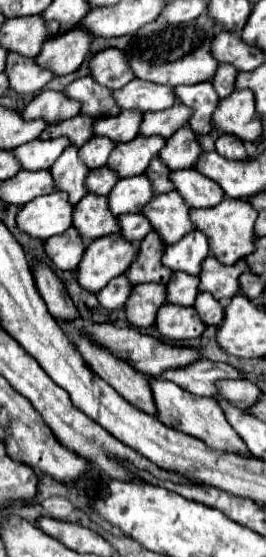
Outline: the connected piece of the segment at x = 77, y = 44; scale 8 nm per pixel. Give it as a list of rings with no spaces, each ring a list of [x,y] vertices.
[[[76,27],[64,35],[56,35],[44,41],[42,51],[36,57],[36,63],[58,77],[74,73],[82,65],[90,49],[90,43],[92,35],[82,27]]]

